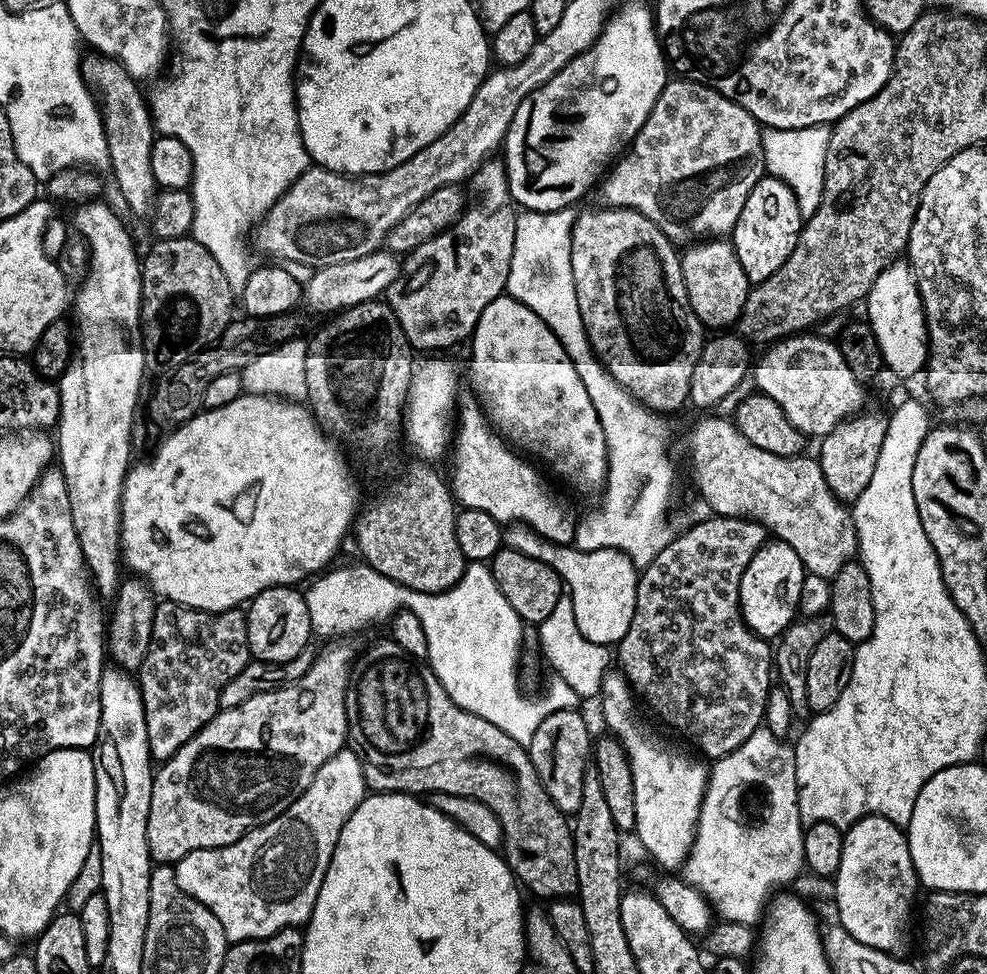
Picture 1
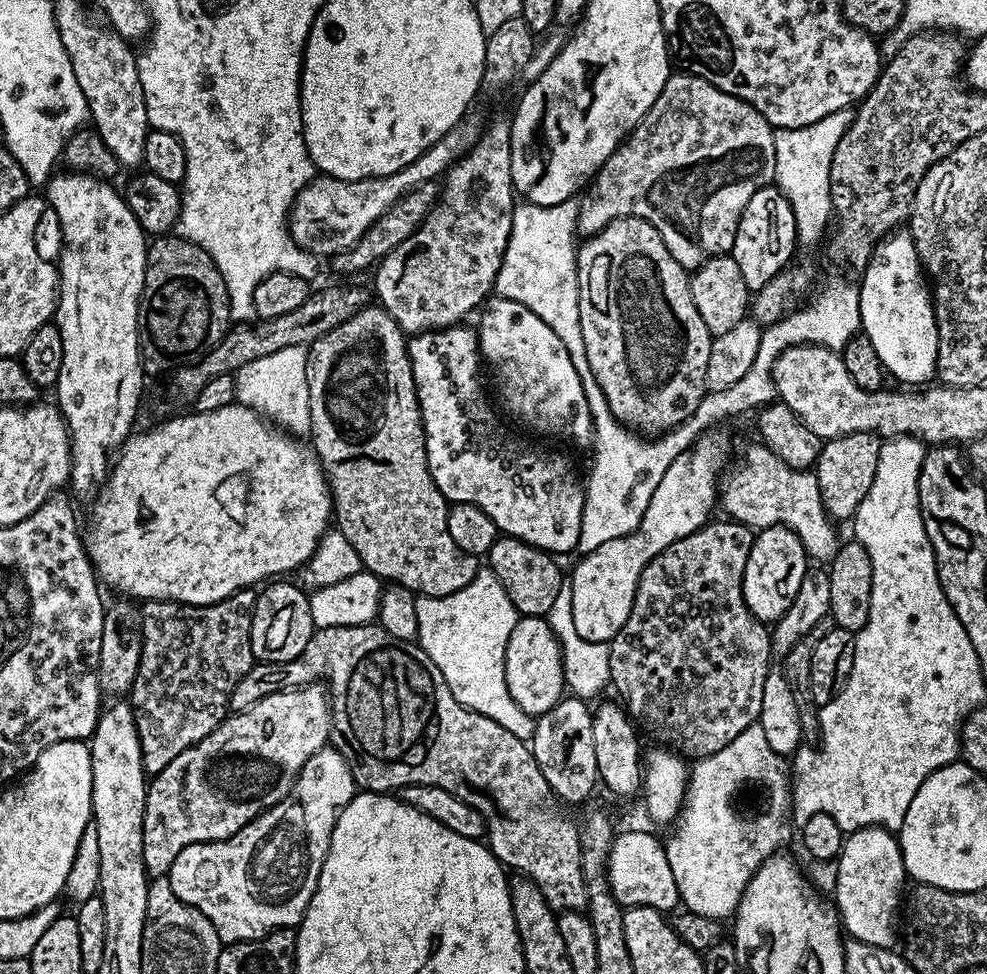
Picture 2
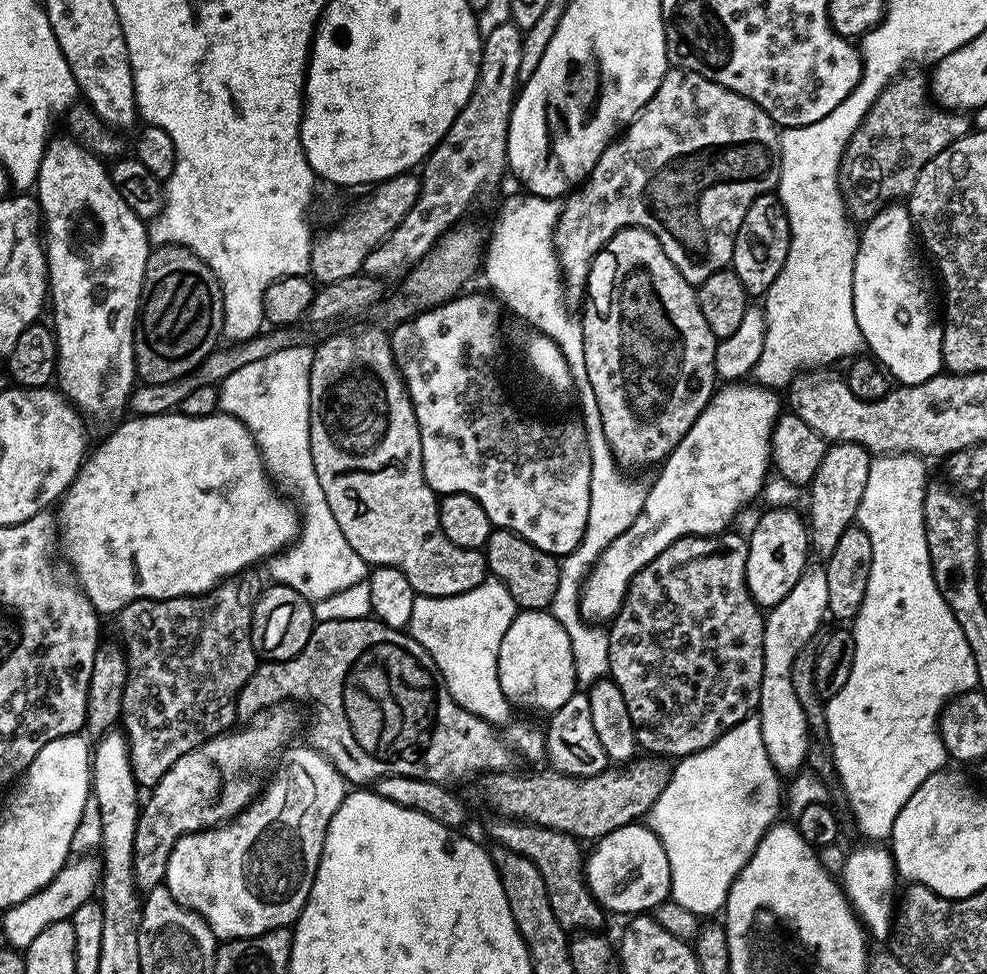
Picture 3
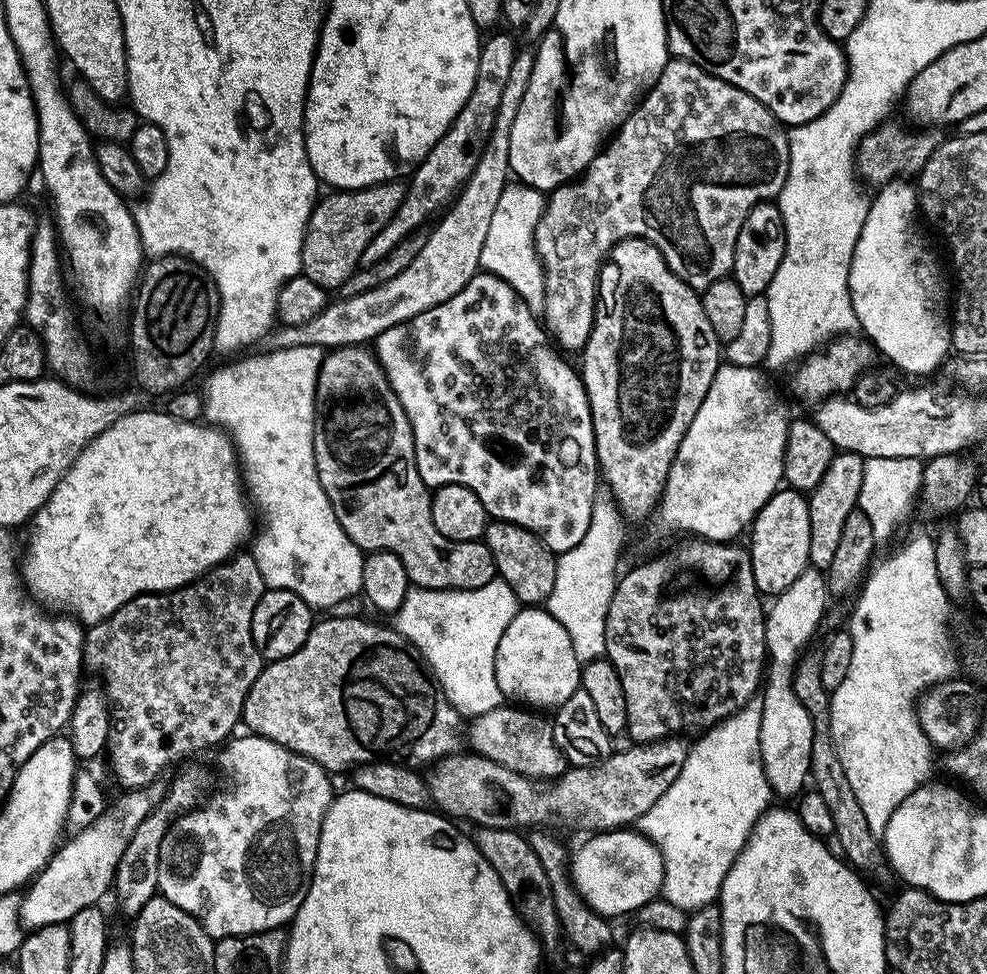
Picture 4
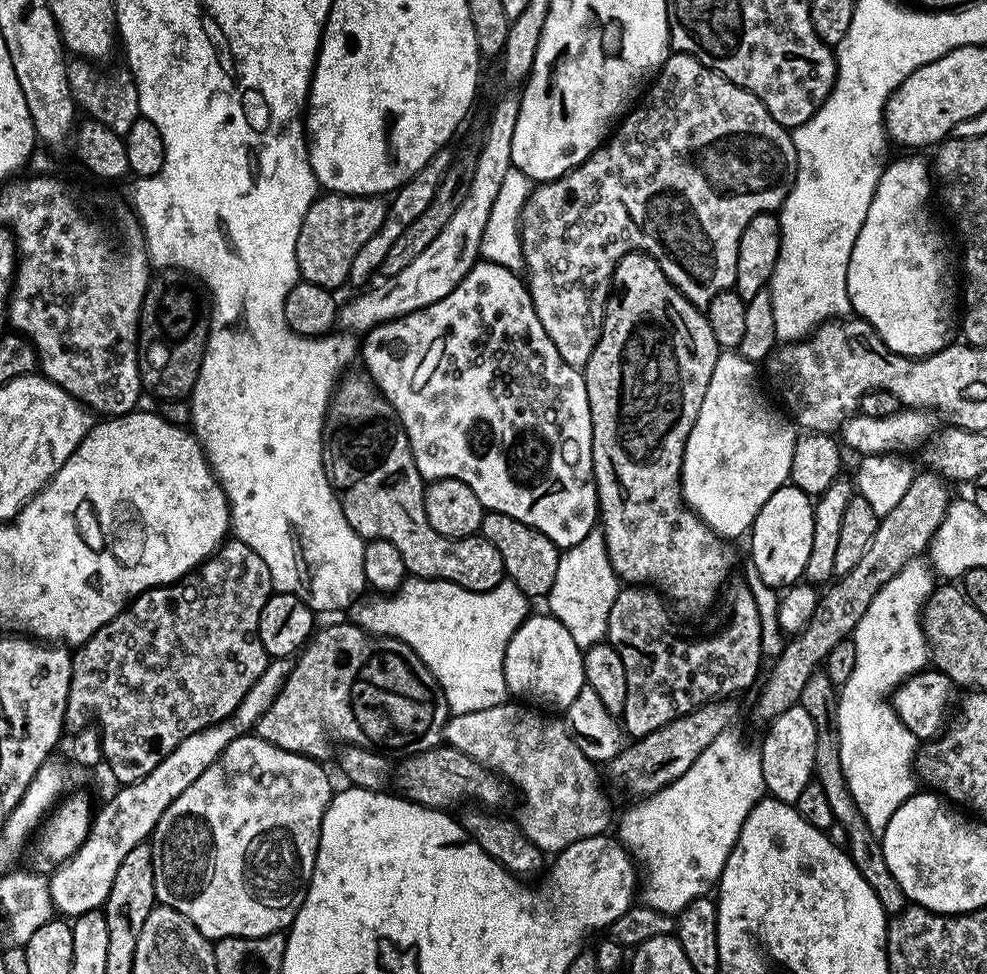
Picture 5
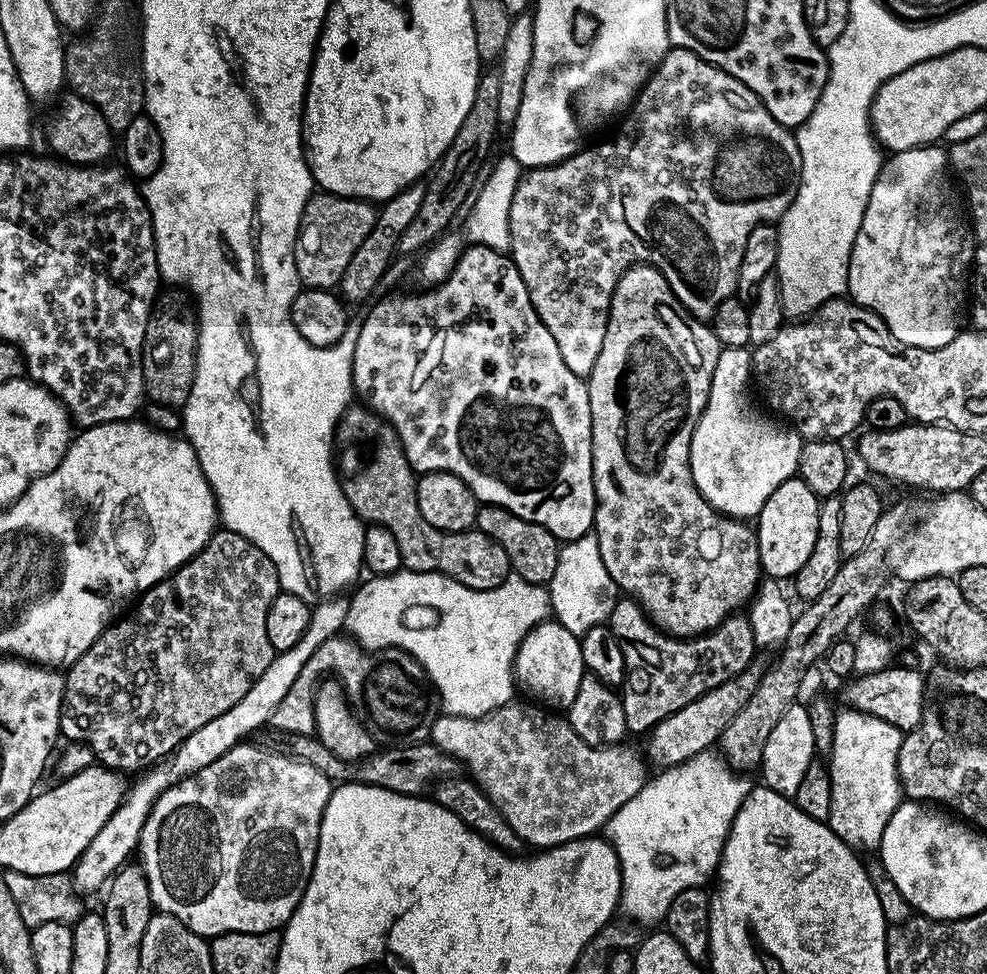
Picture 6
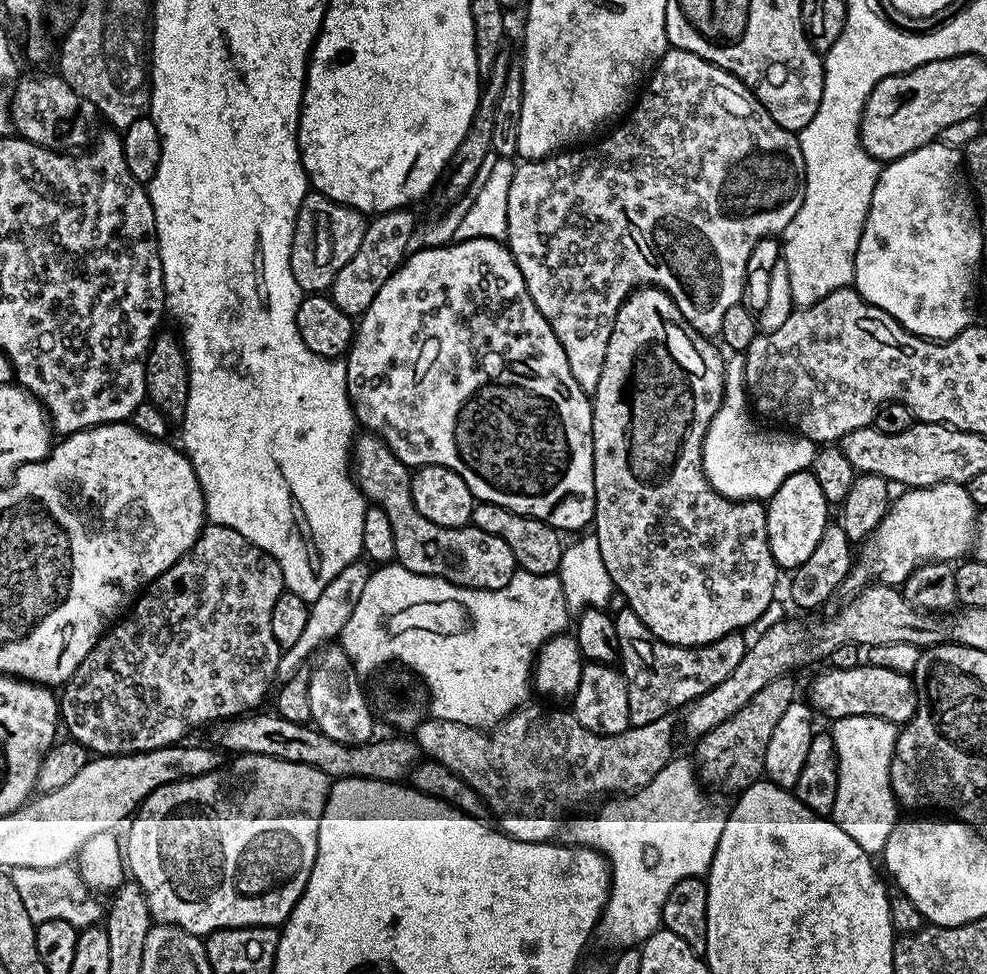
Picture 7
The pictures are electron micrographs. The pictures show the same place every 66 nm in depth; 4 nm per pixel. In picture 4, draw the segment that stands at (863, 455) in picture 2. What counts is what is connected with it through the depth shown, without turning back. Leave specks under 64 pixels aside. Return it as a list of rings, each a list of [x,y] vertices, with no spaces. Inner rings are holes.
[[[837,451],[830,462],[830,467],[822,477],[822,482],[814,486],[807,497],[810,510],[810,554],[808,563],[811,567],[827,570],[830,562],[834,562],[834,553],[838,551],[838,541],[842,538],[842,526],[846,526],[846,518],[857,511],[862,490],[862,474],[865,457],[853,452]]]

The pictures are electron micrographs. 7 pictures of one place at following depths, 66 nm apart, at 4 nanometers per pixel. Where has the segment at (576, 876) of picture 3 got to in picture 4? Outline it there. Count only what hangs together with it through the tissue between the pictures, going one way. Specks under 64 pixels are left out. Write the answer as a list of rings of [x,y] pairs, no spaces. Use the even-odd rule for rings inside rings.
[[[536,830],[528,836],[530,846],[534,846],[534,854],[538,854],[542,861],[542,867],[546,869],[546,878],[550,878],[550,890],[554,894],[554,910],[560,919],[560,926],[565,937],[576,940],[576,944],[585,952],[588,958],[598,956],[609,947],[608,939],[612,936],[612,928],[605,917],[600,916],[594,909],[585,904],[580,896],[579,887],[574,883],[570,875],[570,852],[564,849],[564,844],[560,840],[551,840],[547,836],[547,831]]]

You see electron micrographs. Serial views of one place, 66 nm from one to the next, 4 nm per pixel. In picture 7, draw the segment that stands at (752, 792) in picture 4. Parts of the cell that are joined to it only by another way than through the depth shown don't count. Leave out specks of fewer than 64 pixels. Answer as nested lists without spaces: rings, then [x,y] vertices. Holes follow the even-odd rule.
[[[673,758],[665,768],[658,770],[658,774],[645,788],[609,799],[612,801],[602,805],[593,816],[580,816],[577,820],[567,821],[562,832],[563,839],[572,846],[594,849],[610,865],[612,887],[608,894],[608,905],[598,925],[599,931],[604,931],[610,943],[619,946],[643,945],[655,932],[661,931],[662,906],[666,906],[670,890],[674,890],[682,878],[707,877],[718,838],[722,838],[725,817],[708,809],[703,794],[693,765],[689,761],[687,764],[684,760]]]

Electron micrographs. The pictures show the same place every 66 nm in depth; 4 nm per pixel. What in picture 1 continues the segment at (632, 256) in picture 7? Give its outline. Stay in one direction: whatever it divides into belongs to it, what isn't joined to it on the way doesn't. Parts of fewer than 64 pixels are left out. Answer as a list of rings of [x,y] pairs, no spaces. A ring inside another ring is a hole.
[[[672,78],[658,94],[646,122],[642,122],[638,134],[632,139],[632,143],[628,145],[623,155],[607,169],[602,180],[605,200],[603,203],[609,208],[629,208],[640,212],[647,220],[654,222],[654,226],[661,228],[673,245],[681,246],[680,244],[684,244],[683,246],[688,246],[693,242],[703,241],[705,238],[727,237],[738,222],[738,214],[742,214],[742,206],[746,206],[746,198],[750,198],[750,190],[754,190],[756,183],[764,179],[765,175],[762,128],[751,114],[742,106],[735,104],[730,98],[726,98],[721,92],[716,92],[713,88],[708,87],[707,84],[699,84],[697,80]]]

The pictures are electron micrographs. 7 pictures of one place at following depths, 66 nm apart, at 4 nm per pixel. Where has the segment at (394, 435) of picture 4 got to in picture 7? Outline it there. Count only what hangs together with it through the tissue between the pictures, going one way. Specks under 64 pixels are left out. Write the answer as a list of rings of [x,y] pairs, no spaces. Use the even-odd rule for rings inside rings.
[[[357,435],[350,460],[354,465],[354,479],[361,492],[373,505],[384,508],[390,518],[396,547],[395,559],[402,567],[414,574],[448,580],[459,588],[498,590],[508,585],[510,578],[518,570],[510,546],[506,546],[502,538],[486,534],[486,530],[471,526],[438,526],[438,522],[422,518],[422,514],[418,514],[418,506],[414,506],[412,501],[410,469],[399,460],[394,450],[390,450],[390,446],[381,436]]]

